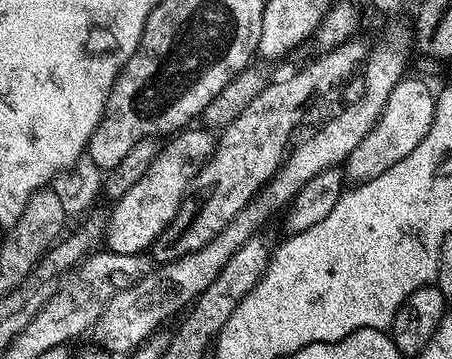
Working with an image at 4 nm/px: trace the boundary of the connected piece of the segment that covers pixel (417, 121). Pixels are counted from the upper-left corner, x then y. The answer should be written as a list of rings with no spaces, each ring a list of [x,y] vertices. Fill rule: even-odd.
[[[412,76],[399,80],[388,96],[384,113],[377,120],[376,126],[364,136],[360,145],[356,146],[349,158],[344,161],[347,175],[351,175],[352,180],[359,183],[371,180],[372,177],[378,177],[396,165],[401,159],[402,152],[416,149],[433,126],[435,102],[435,91],[424,81]]]

